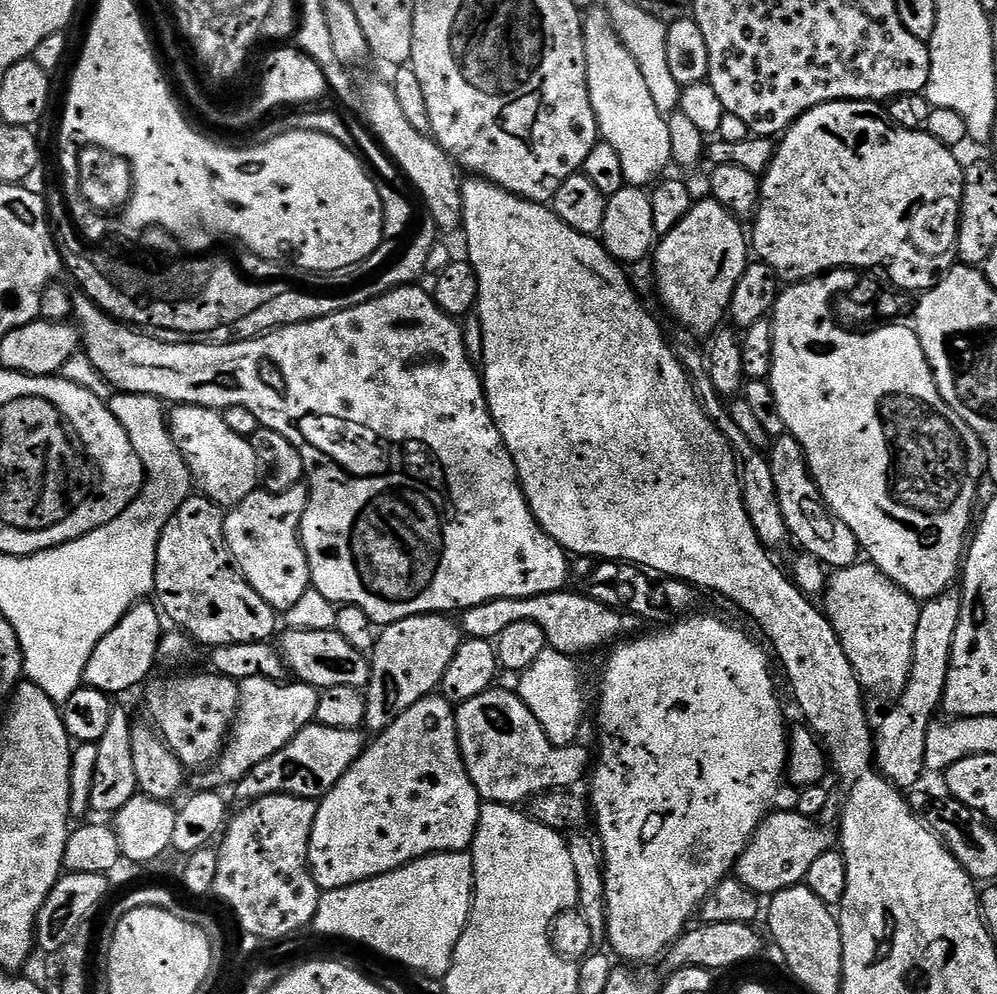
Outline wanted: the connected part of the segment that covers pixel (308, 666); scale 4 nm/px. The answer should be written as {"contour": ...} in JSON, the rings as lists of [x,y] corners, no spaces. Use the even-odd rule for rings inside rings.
{"contour":[[[327,628],[326,630],[288,630],[278,640],[278,647],[289,673],[299,683],[310,684],[317,690],[330,686],[350,686],[361,690],[367,689],[372,665],[365,653],[354,650],[342,634]]]}

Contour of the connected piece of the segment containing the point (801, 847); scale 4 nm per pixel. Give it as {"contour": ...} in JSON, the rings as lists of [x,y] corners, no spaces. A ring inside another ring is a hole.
{"contour":[[[776,810],[765,816],[734,869],[735,879],[764,898],[771,898],[795,884],[805,883],[813,862],[834,848],[833,833],[831,836],[826,829],[819,828],[815,819],[795,810],[784,811]]]}

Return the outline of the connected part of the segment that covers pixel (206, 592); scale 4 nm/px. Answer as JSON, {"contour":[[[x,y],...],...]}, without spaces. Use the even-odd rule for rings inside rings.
{"contour":[[[193,494],[166,522],[160,535],[156,551],[155,599],[169,621],[173,620],[177,629],[183,630],[193,641],[208,644],[209,649],[250,642],[268,642],[277,635],[278,613],[275,608],[246,582],[239,568],[232,563],[232,556],[224,541],[224,517],[219,504],[203,494]]]}

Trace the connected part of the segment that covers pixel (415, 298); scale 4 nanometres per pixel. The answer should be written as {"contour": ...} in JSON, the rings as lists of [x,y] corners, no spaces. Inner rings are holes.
{"contour":[[[409,286],[407,288],[395,288],[393,292],[387,292],[384,296],[374,298],[370,302],[366,302],[362,306],[354,306],[342,310],[338,314],[330,314],[326,318],[318,318],[314,322],[306,322],[298,326],[286,326],[279,328],[273,332],[268,332],[264,336],[259,336],[253,340],[236,340],[230,344],[214,344],[211,342],[172,342],[176,344],[167,344],[167,339],[157,338],[152,334],[145,334],[143,331],[137,330],[135,327],[121,324],[119,320],[111,320],[106,313],[94,307],[89,300],[83,298],[77,299],[74,304],[74,316],[78,323],[78,331],[82,337],[82,352],[83,355],[88,355],[88,360],[94,367],[100,371],[100,376],[104,380],[109,380],[121,393],[133,392],[134,394],[142,394],[143,396],[157,396],[162,402],[167,402],[172,406],[181,404],[193,404],[194,406],[202,406],[203,408],[215,408],[223,410],[230,406],[246,406],[246,410],[250,410],[250,414],[254,414],[254,418],[258,418],[263,427],[274,430],[278,434],[282,434],[282,438],[286,438],[298,450],[298,454],[302,454],[302,466],[306,477],[306,487],[308,489],[308,505],[302,514],[302,522],[300,523],[300,541],[304,547],[304,553],[308,559],[308,569],[310,570],[310,578],[312,579],[311,587],[318,590],[318,594],[322,594],[322,598],[326,598],[329,602],[337,606],[348,605],[350,607],[358,607],[367,614],[373,624],[383,626],[385,624],[393,624],[399,620],[410,618],[416,615],[426,615],[428,613],[441,614],[456,614],[466,608],[473,608],[479,604],[485,604],[491,600],[501,600],[502,598],[530,598],[531,596],[545,596],[551,592],[563,592],[569,587],[568,576],[570,580],[570,556],[565,552],[564,547],[554,538],[550,538],[550,534],[546,534],[546,530],[534,518],[534,514],[530,510],[528,500],[524,497],[524,491],[520,485],[520,475],[516,469],[514,458],[510,454],[510,450],[506,446],[506,442],[502,438],[502,434],[498,430],[498,426],[492,417],[492,411],[488,408],[488,396],[484,392],[484,381],[481,373],[474,365],[473,357],[468,355],[468,347],[464,344],[464,333],[461,325],[457,323],[453,317],[449,316],[436,304],[433,299],[433,293],[426,290],[423,292],[420,286]]]}

